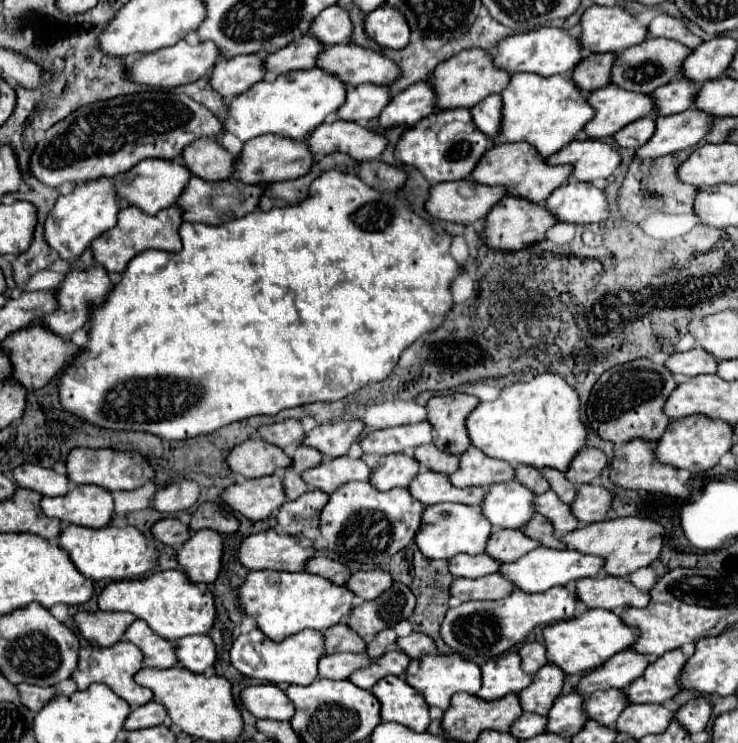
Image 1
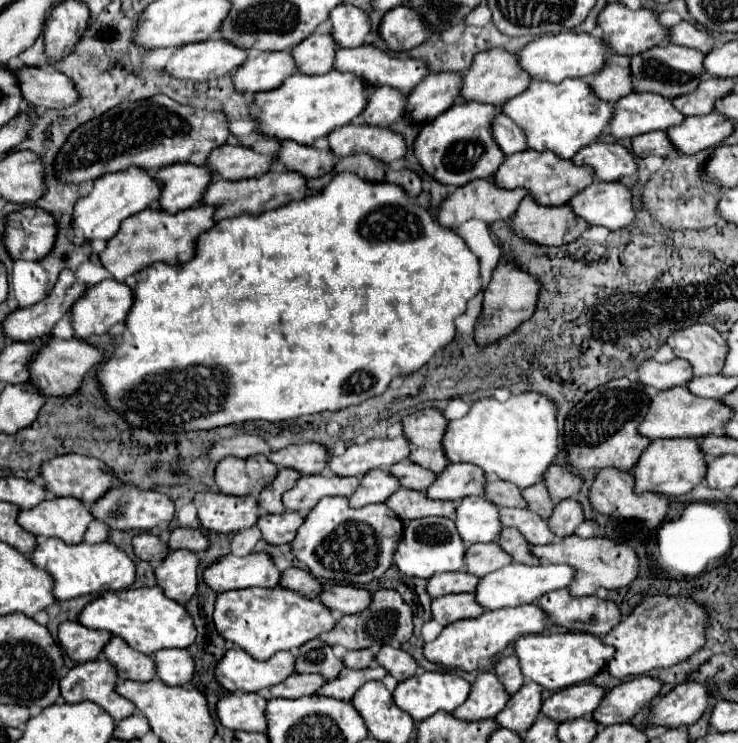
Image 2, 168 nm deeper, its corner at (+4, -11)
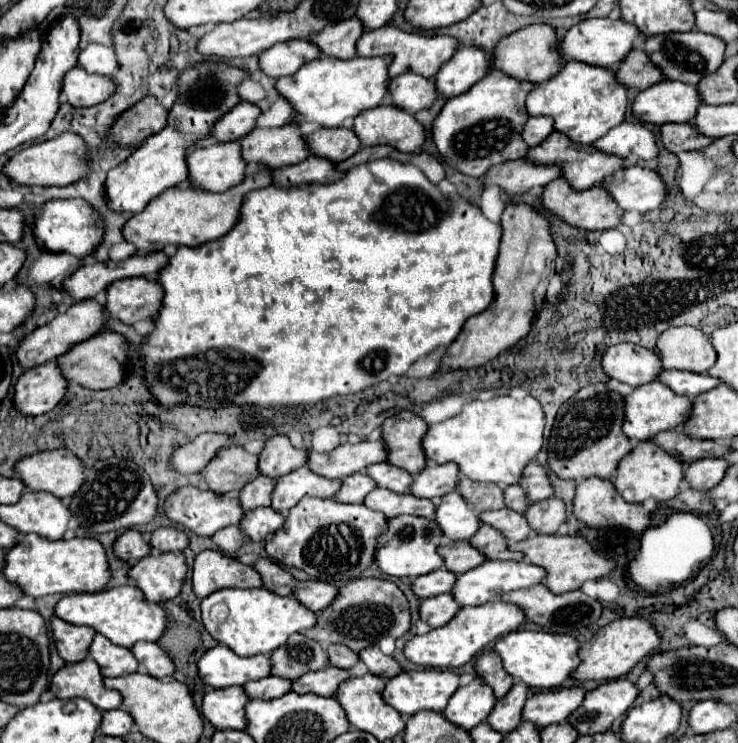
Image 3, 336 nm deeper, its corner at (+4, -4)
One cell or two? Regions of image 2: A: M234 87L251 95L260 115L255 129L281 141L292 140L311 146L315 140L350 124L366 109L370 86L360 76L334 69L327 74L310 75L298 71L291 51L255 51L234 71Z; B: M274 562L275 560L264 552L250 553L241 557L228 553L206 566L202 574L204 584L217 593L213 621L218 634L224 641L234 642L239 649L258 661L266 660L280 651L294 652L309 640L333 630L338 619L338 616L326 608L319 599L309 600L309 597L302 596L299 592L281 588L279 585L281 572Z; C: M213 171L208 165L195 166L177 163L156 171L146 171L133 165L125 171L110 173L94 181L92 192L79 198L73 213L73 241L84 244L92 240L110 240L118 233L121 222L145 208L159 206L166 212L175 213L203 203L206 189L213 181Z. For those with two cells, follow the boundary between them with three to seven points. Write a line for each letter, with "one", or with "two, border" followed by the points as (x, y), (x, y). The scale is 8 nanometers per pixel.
A: two, border (297, 71), (292, 73), (277, 87), (266, 91), (257, 91), (251, 95)
B: two, border (279, 585), (275, 587), (256, 586), (230, 589), (217, 594)
C: two, border (152, 172), (153, 178), (160, 186), (158, 205)

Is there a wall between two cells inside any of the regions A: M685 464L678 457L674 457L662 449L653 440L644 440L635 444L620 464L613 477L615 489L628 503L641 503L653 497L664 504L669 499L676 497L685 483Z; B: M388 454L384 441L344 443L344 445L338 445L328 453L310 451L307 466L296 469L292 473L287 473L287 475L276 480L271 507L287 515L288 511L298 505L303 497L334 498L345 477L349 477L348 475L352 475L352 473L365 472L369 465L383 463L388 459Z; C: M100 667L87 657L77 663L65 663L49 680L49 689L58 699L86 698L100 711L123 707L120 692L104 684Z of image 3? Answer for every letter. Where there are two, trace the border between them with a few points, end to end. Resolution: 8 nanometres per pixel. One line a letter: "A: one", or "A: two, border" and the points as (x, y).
A: one
B: two, border (306, 467), (321, 476), (330, 478), (340, 477), (342, 479)
C: one

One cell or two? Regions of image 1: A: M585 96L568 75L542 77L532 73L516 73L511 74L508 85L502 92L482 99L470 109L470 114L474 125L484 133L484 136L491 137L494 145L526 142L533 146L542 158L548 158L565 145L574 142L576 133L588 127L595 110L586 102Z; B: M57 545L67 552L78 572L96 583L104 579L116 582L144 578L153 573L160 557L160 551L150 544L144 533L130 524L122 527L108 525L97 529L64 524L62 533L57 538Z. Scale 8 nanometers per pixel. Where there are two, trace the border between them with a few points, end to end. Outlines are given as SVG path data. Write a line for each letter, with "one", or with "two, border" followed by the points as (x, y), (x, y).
A: two, border (499, 93), (501, 98), (500, 124), (496, 134), (491, 138)
B: one

